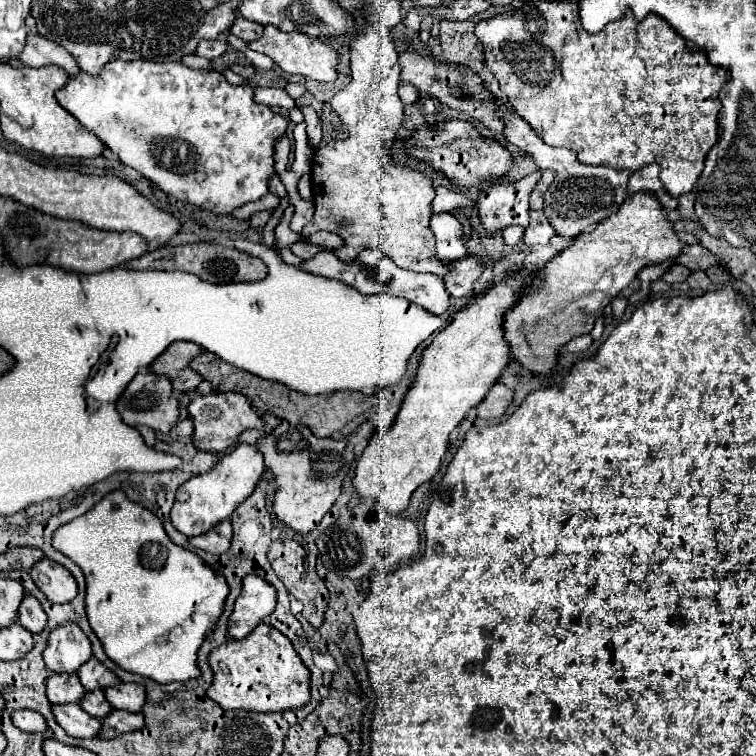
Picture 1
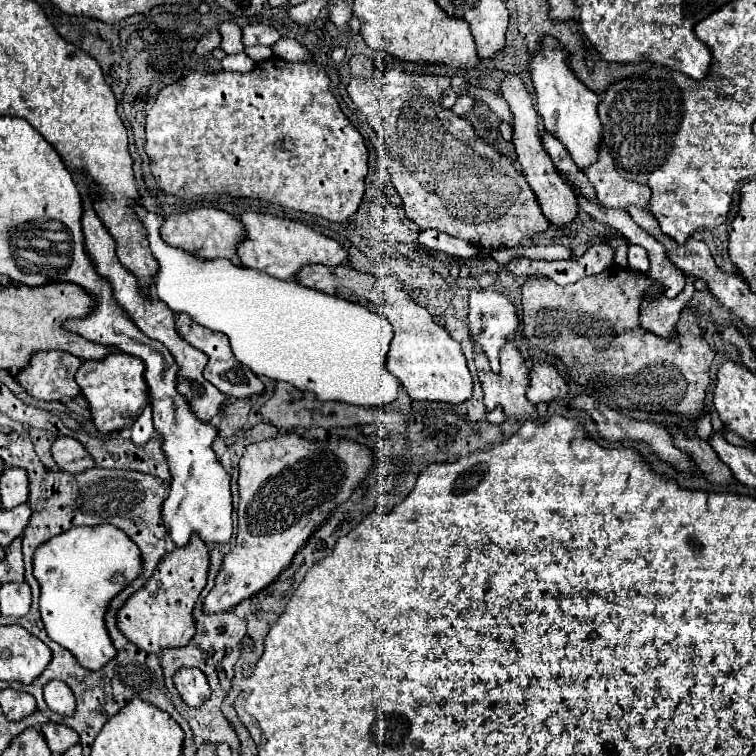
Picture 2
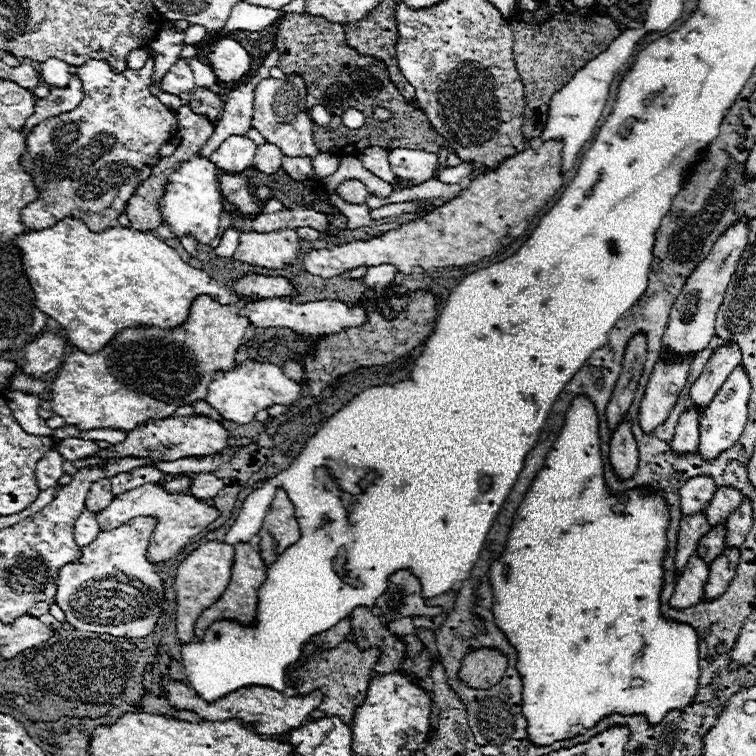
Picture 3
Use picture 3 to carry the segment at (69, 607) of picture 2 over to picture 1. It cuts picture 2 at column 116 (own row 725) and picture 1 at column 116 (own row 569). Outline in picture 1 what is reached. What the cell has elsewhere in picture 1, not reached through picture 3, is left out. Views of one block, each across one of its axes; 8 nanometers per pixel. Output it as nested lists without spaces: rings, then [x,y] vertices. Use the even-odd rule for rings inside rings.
[[[114,490],[86,514],[62,524],[54,532],[52,546],[84,570],[88,622],[110,660],[158,684],[182,682],[200,674],[198,650],[224,612],[228,582],[200,556],[176,546],[152,512],[130,502],[122,490]]]

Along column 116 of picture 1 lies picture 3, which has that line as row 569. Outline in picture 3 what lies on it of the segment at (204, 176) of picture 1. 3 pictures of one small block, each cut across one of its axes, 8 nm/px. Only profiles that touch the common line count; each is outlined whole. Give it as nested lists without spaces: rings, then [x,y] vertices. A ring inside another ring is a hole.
[[[138,516],[114,530],[102,530],[90,546],[82,548],[78,562],[58,570],[56,604],[64,610],[68,624],[78,630],[118,638],[144,638],[152,634],[164,600],[164,582],[146,558],[154,526],[156,518]]]

